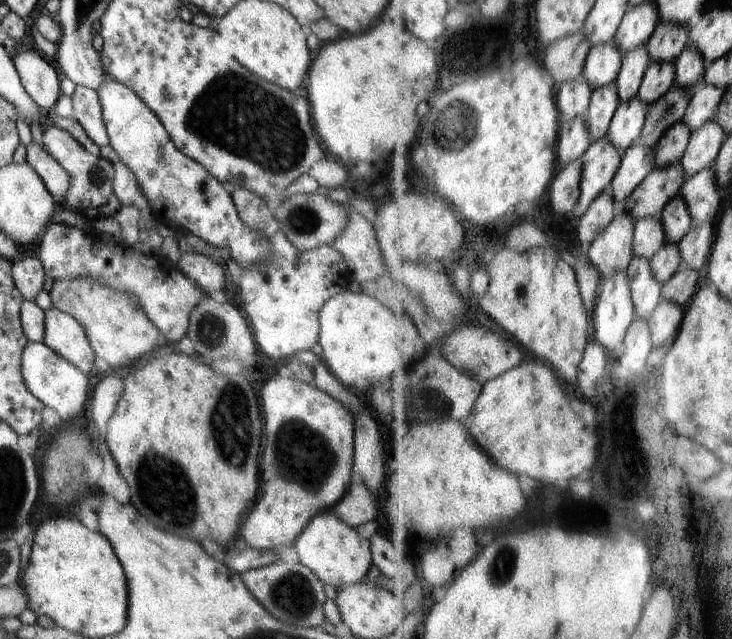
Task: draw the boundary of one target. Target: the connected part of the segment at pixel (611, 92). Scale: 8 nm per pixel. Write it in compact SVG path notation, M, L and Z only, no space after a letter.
M616 83L595 90L590 111L586 117L593 143L609 136L614 118L622 102Z

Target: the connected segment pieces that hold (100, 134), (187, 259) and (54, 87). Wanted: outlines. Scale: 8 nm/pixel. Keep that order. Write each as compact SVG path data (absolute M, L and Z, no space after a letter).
M75 85L72 92L72 118L80 124L88 138L104 148L110 144L110 139L104 124L100 98L95 90L84 85Z
M196 252L182 254L176 263L179 269L188 276L192 282L197 282L202 292L208 296L216 292L225 292L226 283L224 282L224 270L220 263L214 262L212 258Z
M36 48L12 55L12 62L26 94L43 112L55 106L61 88L56 70Z

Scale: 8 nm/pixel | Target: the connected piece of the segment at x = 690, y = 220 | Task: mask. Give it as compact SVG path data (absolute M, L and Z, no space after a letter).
M682 193L668 204L661 218L667 233L667 244L680 245L696 222L691 206Z

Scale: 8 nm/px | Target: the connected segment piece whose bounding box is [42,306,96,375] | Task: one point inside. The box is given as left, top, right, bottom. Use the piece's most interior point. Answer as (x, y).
(64, 335)

